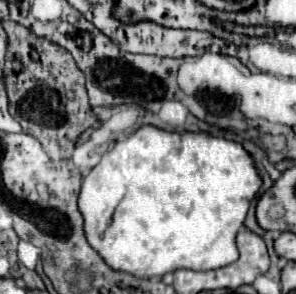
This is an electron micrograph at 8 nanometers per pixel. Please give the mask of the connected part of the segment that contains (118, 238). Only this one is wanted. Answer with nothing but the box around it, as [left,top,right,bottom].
[79,126,263,278]

